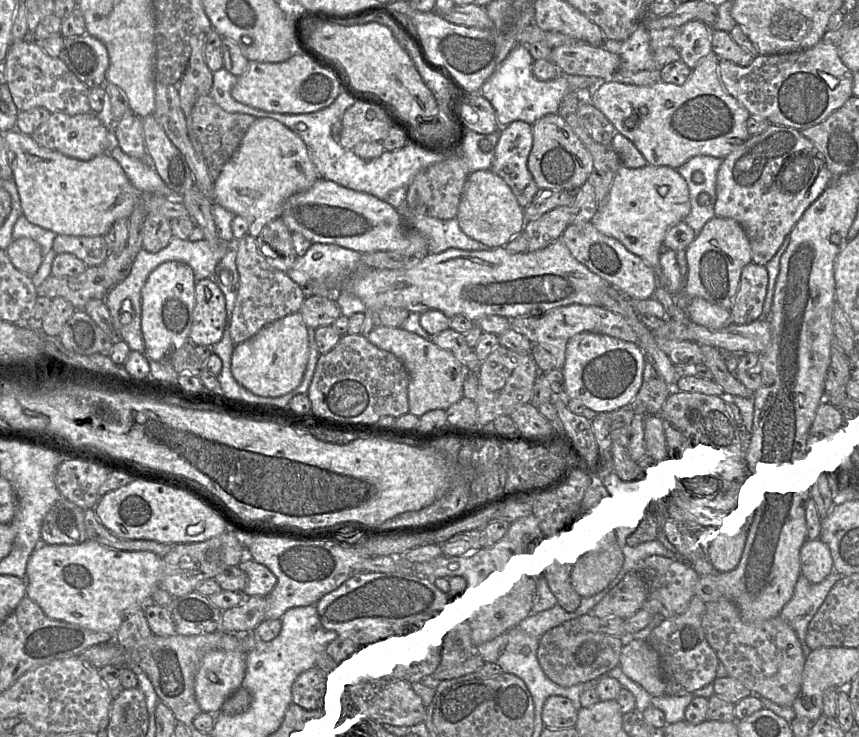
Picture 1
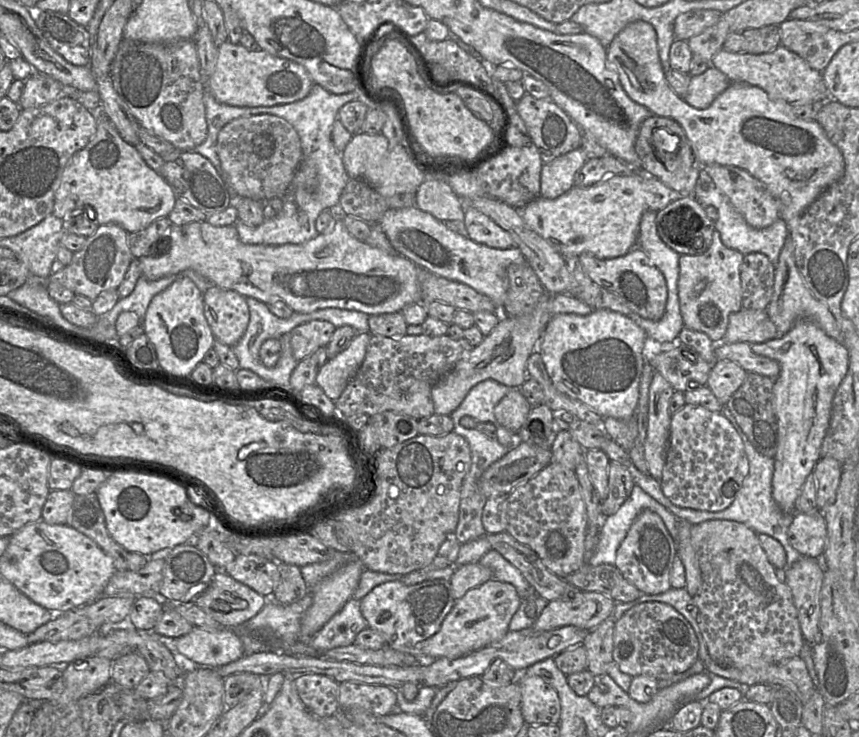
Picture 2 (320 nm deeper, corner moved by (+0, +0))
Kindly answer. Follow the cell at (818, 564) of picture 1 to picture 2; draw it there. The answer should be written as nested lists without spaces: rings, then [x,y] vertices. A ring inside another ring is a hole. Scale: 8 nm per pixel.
[[[820,510],[796,512],[788,528],[788,539],[801,555],[822,557],[827,544],[827,523]]]

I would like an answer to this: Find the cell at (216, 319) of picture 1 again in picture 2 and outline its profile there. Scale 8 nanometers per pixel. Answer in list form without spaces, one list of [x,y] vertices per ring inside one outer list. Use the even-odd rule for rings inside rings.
[[[211,285],[203,294],[204,315],[215,340],[230,347],[244,335],[250,319],[246,297]]]

